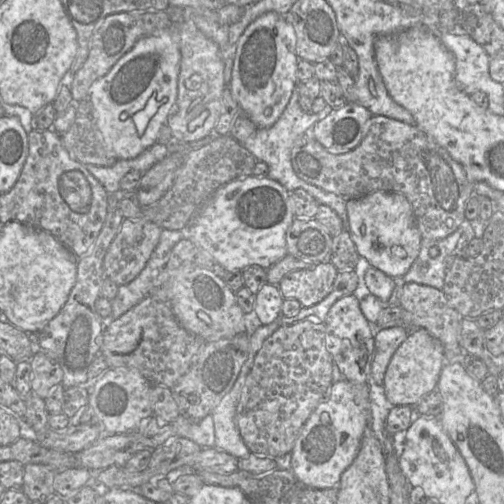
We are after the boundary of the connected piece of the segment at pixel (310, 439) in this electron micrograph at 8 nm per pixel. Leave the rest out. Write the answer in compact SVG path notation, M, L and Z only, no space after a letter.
M342 379L333 382L326 397L317 405L303 425L291 451L291 471L304 485L314 489L338 488L342 473L357 456L362 437L368 426L368 416L359 409L354 401L352 384Z

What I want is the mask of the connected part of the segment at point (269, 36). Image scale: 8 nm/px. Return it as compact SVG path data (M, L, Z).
M267 12L252 21L236 43L230 91L243 113L258 129L272 127L282 116L297 87L298 56L292 25L276 12Z

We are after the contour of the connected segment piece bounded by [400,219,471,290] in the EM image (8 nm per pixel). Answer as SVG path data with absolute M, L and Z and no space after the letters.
M465 219L458 229L446 238L422 237L417 258L406 274L400 278L405 283L415 282L442 290L447 272L445 258L453 253L460 236L465 233L467 227L471 227L471 224Z

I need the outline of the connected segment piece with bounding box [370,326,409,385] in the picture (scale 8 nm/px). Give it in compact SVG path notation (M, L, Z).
M404 326L375 329L374 356L370 372L370 379L374 384L383 385L388 364L408 334L409 331Z

